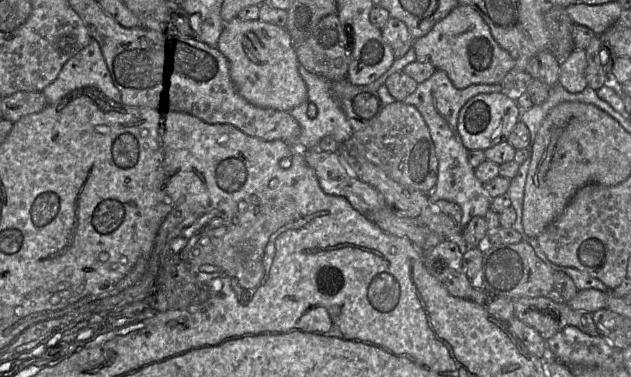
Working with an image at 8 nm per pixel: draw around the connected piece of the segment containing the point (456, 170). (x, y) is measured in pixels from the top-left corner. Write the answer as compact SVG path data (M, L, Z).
M436 69L434 74L406 97L403 102L412 105L422 115L435 147L438 159L438 177L432 197L457 204L462 210L461 228L465 227L474 216L485 217L491 209L491 198L486 193L484 184L475 176L470 165L468 150L462 143L458 132L458 116L464 104L473 96L482 93L503 93L500 84L476 84L465 89L457 89L446 72Z

